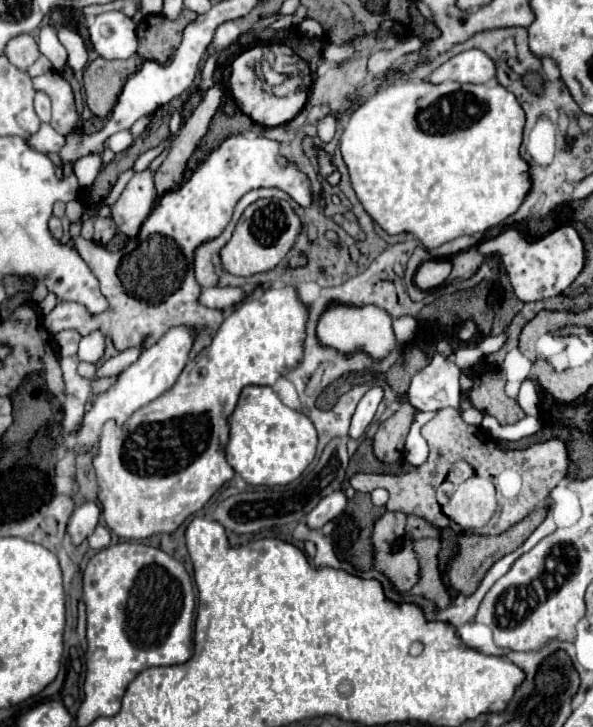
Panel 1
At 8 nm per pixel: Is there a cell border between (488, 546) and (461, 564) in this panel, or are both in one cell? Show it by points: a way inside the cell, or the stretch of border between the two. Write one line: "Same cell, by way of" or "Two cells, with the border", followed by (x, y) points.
Same cell, by way of (475, 558)

